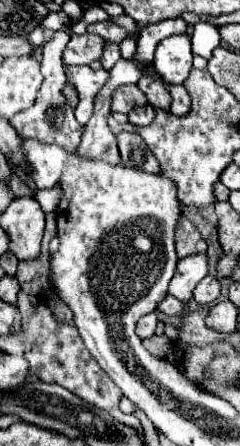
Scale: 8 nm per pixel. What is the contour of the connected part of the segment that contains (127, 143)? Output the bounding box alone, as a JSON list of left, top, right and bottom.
[118,132,160,172]

